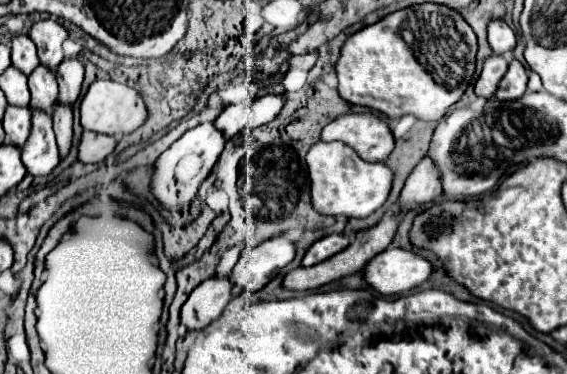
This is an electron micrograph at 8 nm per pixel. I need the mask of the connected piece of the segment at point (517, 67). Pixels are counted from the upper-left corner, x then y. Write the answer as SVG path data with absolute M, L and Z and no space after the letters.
M512 59L510 65L508 65L508 71L502 77L500 87L498 87L498 91L496 91L494 97L498 101L514 101L514 99L520 99L526 93L526 83L528 83L528 75L526 75L524 65L520 61Z

